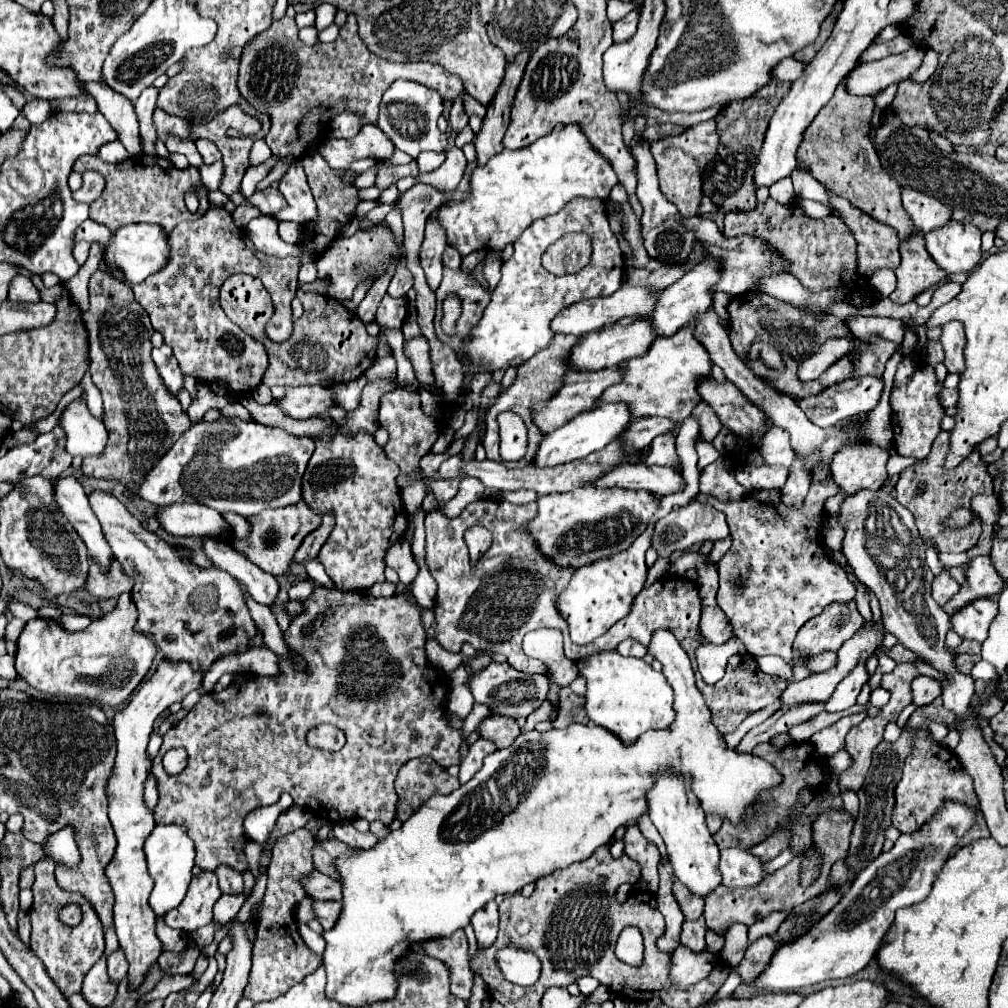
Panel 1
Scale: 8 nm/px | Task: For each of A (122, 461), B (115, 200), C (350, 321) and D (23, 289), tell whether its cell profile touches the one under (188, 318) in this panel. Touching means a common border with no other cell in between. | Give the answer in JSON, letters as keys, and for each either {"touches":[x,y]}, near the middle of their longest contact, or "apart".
{"A":{"touches":[142,307]},"B":{"touches":[189,220]},"C":{"touches":[267,360]},"D":"apart"}

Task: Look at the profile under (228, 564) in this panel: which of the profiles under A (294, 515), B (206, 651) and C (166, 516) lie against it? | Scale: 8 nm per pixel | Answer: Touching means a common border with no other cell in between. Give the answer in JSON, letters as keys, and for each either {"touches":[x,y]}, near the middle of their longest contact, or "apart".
{"A":{"touches":[248,559]},"B":{"touches":[233,576]},"C":{"touches":[212,537]}}

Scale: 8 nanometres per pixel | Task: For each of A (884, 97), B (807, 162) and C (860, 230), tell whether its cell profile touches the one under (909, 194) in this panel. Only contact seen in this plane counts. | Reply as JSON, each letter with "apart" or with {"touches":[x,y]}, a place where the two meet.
{"A":"apart","B":{"touches":[905,209]},"C":"apart"}

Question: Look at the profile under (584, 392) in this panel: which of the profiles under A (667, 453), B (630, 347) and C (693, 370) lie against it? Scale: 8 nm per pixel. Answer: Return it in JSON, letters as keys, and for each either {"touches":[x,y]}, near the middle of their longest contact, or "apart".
{"A":"apart","B":{"touches":[592,371]},"C":{"touches":[610,385]}}

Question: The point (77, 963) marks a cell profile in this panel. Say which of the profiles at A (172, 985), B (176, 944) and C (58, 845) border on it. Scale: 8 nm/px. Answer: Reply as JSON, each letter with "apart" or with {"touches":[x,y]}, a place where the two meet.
{"A":"apart","B":"apart","C":{"touches":[52,858]}}

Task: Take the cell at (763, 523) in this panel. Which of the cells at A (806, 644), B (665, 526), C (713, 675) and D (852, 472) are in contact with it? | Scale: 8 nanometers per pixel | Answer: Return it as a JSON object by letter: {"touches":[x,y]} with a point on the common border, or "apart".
{"A":{"touches":[810,619]},"B":{"touches":[716,509]},"C":{"touches":[742,642]},"D":{"touches":[835,483]}}

